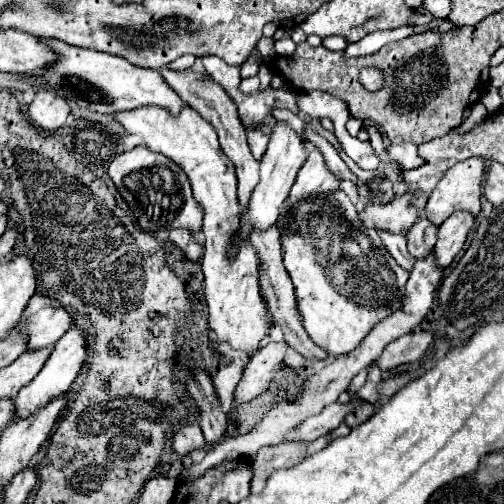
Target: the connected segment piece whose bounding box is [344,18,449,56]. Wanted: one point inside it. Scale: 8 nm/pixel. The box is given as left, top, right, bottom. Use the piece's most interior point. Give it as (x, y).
(372, 42)

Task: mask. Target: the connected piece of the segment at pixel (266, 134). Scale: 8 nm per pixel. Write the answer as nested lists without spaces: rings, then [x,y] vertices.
[[[268,118],[266,124],[262,128],[258,128],[258,132],[256,132],[256,128],[254,130],[246,130],[248,144],[250,144],[250,150],[252,150],[252,154],[254,154],[256,160],[262,160],[262,156],[266,152],[266,146],[270,142],[270,134],[272,134],[274,126],[276,126],[276,120]]]

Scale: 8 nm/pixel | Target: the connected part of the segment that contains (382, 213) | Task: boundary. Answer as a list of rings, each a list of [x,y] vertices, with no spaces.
[[[408,188],[402,194],[394,194],[394,200],[388,204],[368,204],[366,208],[358,210],[358,216],[366,228],[386,230],[386,232],[406,232],[422,216],[426,200],[428,200],[428,196],[422,190]]]

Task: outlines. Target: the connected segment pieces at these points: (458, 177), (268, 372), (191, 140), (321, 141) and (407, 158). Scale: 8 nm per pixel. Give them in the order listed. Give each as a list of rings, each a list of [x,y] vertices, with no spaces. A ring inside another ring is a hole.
[[[484,158],[456,162],[434,188],[426,204],[426,216],[434,224],[442,224],[456,210],[478,214],[486,170]]]
[[[278,342],[278,344],[268,344],[264,348],[260,348],[250,362],[244,366],[242,370],[242,378],[236,386],[236,398],[234,398],[234,410],[246,402],[250,402],[252,398],[256,398],[258,394],[262,394],[270,380],[272,380],[272,372],[274,368],[284,360],[286,354],[286,342]]]
[[[136,108],[132,112],[114,112],[112,114],[126,132],[130,134],[138,134],[144,140],[144,146],[164,154],[166,158],[170,158],[172,162],[176,162],[180,168],[184,168],[190,184],[192,184],[192,192],[196,202],[202,206],[204,210],[204,226],[202,232],[206,236],[204,242],[204,256],[202,256],[202,270],[204,270],[204,296],[208,302],[208,328],[214,336],[214,356],[222,358],[220,346],[228,344],[234,350],[240,350],[244,354],[252,354],[258,350],[258,342],[260,338],[268,332],[268,324],[264,322],[266,316],[266,302],[262,300],[260,294],[260,286],[258,286],[258,256],[256,250],[252,248],[252,244],[248,240],[240,240],[238,242],[238,256],[236,260],[228,260],[226,252],[228,252],[228,244],[232,244],[232,240],[238,234],[240,228],[240,204],[236,198],[236,174],[234,168],[230,164],[230,160],[222,154],[222,148],[218,146],[218,136],[216,130],[212,128],[212,124],[208,124],[208,120],[204,120],[194,108],[184,108],[184,112],[180,112],[180,116],[168,116],[168,112],[164,112],[164,108]]]
[[[306,122],[306,140],[312,142],[312,144],[322,152],[328,170],[330,170],[340,182],[348,182],[348,184],[352,184],[352,186],[360,184],[360,180],[356,178],[356,174],[352,174],[350,168],[346,166],[346,162],[338,156],[336,148],[334,148],[326,138],[322,138],[320,134],[316,134],[316,130],[312,128],[310,122]]]
[[[390,144],[388,156],[400,170],[412,170],[412,168],[420,168],[424,164],[424,160],[418,156],[414,144]]]

